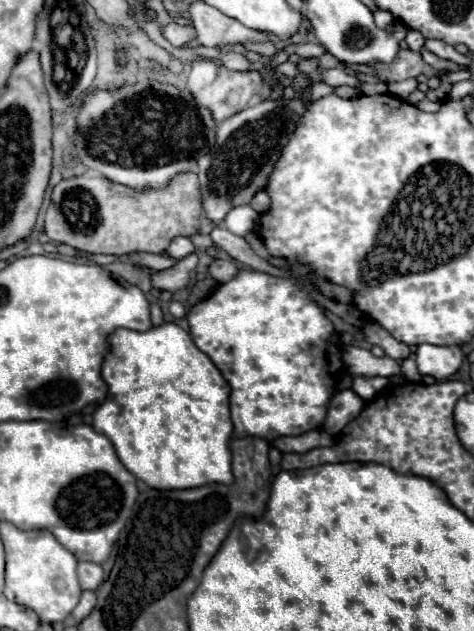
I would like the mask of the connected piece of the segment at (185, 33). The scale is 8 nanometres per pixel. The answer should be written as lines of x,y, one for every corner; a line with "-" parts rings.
171,22
161,28
161,34
177,48
181,48
187,40
193,38
193,28
191,26
179,26
177,22

